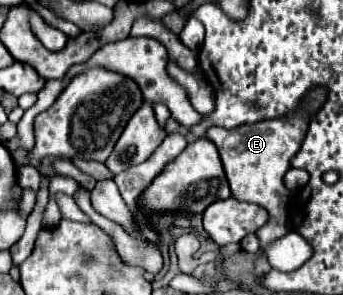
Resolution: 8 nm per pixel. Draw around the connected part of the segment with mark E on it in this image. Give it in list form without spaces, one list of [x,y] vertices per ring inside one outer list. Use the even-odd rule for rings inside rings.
[[[311,88],[311,92],[303,96],[303,104],[299,104],[299,112],[291,116],[261,120],[259,124],[245,124],[233,130],[223,130],[223,128],[207,130],[207,138],[215,142],[219,150],[233,196],[243,202],[259,204],[271,214],[271,222],[267,222],[265,228],[257,232],[261,240],[261,250],[267,244],[271,244],[271,240],[277,240],[279,236],[289,232],[289,224],[287,224],[289,190],[283,184],[283,176],[289,170],[291,158],[299,152],[299,146],[309,128],[309,120],[317,114],[317,110],[325,100],[327,100],[327,88]]]

